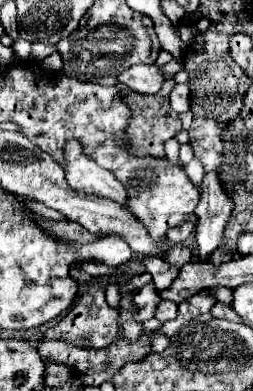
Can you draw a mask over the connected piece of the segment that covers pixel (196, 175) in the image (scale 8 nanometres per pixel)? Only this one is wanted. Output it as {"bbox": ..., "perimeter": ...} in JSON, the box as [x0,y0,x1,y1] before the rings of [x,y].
{"bbox":[183,158,205,188],"perimeter":[[[193,158],[193,160],[191,160],[189,164],[185,164],[183,168],[185,168],[187,176],[189,176],[189,178],[193,178],[193,182],[197,184],[197,188],[201,188],[201,180],[203,180],[203,176],[205,176],[203,164],[201,164],[197,158]]]}

